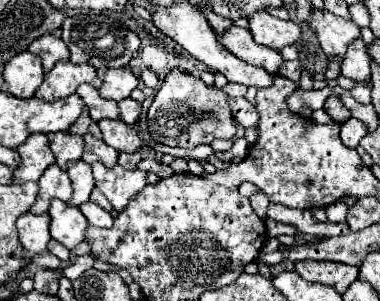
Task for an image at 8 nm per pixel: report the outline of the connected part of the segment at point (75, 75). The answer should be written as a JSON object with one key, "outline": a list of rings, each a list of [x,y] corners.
{"outline":[[[61,61],[45,75],[45,81],[37,89],[35,97],[45,99],[45,101],[57,101],[57,99],[63,99],[63,97],[69,97],[71,93],[75,93],[75,89],[81,83],[99,87],[101,79],[97,77],[95,69],[89,63],[75,65],[71,61]]]}

